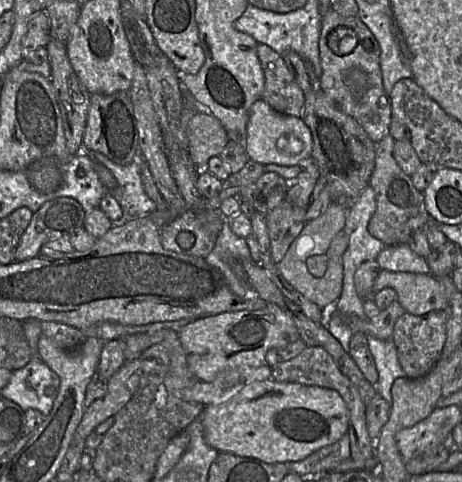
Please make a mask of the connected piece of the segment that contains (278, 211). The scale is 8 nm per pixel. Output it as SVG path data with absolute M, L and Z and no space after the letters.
M283 200L266 212L270 237L270 254L275 263L280 262L293 241L307 223L307 207L296 207Z

